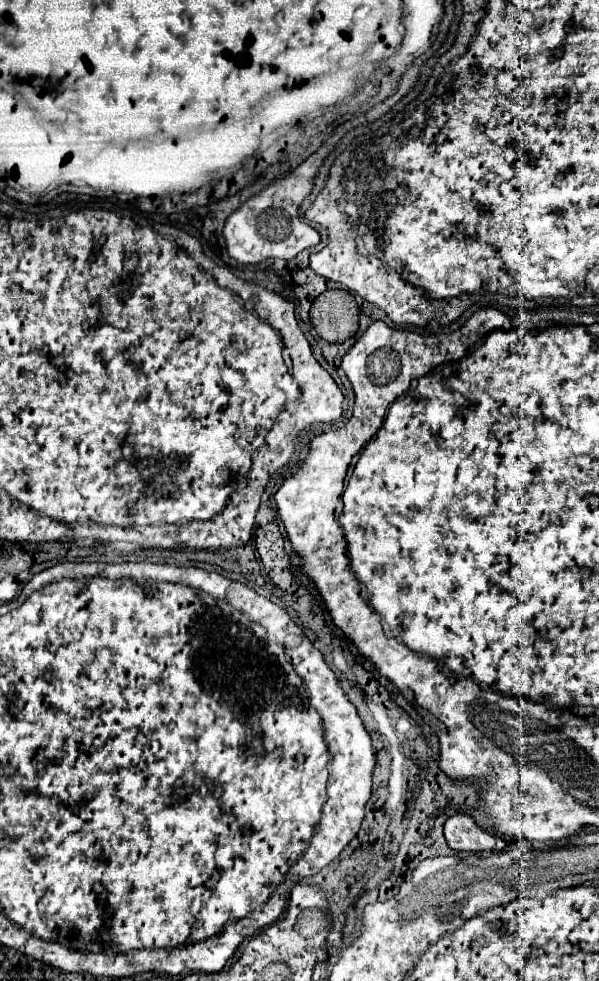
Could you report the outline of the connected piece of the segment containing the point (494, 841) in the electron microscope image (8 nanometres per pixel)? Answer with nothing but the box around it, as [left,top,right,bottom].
[444,815,504,853]

